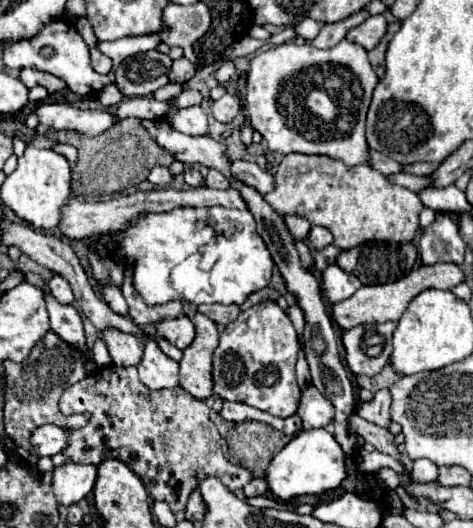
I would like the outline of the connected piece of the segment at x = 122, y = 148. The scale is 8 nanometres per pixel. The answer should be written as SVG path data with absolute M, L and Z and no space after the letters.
M125 118L107 132L93 138L63 130L61 132L47 130L45 136L49 136L55 142L71 144L77 148L77 164L71 170L71 194L81 198L103 196L103 194L111 196L123 192L125 188L147 180L153 166L169 166L173 162L169 152L157 146L155 140L149 136L149 132L141 126L141 120L135 118Z

